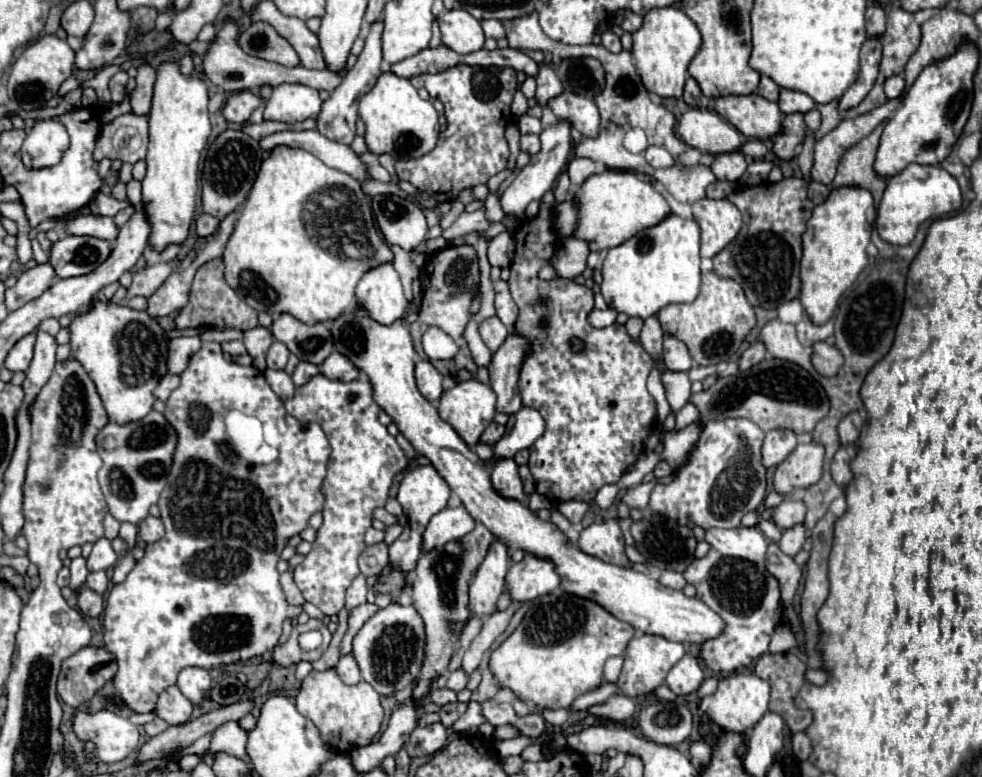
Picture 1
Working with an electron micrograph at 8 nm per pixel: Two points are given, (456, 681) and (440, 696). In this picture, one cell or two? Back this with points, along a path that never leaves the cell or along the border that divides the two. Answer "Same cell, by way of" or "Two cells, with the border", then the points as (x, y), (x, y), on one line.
Two cells, with the border (434, 686), (438, 688), (446, 687), (447, 689), (454, 690), (454, 692), (457, 693)

